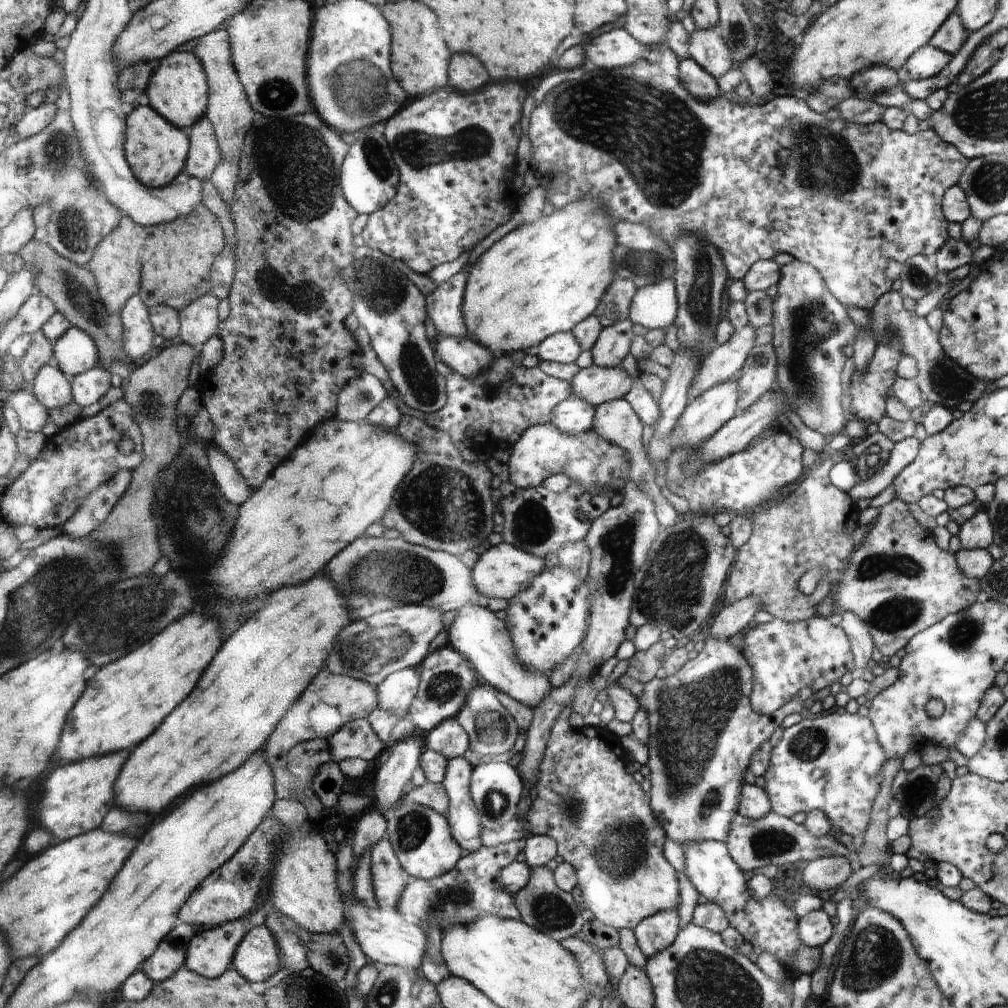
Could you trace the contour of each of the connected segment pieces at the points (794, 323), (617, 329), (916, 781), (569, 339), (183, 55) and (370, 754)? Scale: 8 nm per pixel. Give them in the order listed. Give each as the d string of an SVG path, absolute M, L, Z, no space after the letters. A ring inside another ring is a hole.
M796 259L781 266L777 293L772 299L771 343L776 354L773 390L792 404L790 412L796 413L808 428L820 432L827 439L844 432L844 428L844 434L850 438L866 436L864 428L868 428L869 424L858 418L856 421L850 418L852 421L848 424L846 412L840 404L840 372L846 362L842 350L848 344L852 345L858 335L857 324L849 316L845 305L834 300L834 294L826 288L825 278L816 268ZM804 386L810 392L804 392Z
M628 318L609 327L602 327L596 344L591 348L593 364L600 368L616 368L630 352L634 323Z
M920 764L908 773L906 784L900 788L898 795L894 794L894 800L902 802L901 815L904 818L921 817L934 806L935 786L940 776L945 772L941 764Z
M559 332L549 336L538 346L539 360L570 364L575 363L581 350L571 332Z
M192 47L169 54L157 64L148 88L150 104L172 124L189 131L209 114L210 77L204 62L194 54Z
M356 719L345 724L340 731L330 737L332 761L339 763L346 759L374 760L384 748L382 739L374 732L369 720Z

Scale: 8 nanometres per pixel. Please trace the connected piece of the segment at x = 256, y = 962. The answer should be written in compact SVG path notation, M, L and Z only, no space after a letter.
M266 925L246 932L238 944L233 964L233 968L249 982L262 982L280 968L278 944Z

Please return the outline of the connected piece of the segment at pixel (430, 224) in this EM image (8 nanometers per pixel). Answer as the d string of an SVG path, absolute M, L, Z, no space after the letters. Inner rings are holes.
M516 82L490 84L490 88L484 88L482 92L470 92L470 94L458 94L456 90L442 88L442 92L434 92L434 96L416 98L412 104L402 108L398 116L390 116L390 120L386 122L386 140L390 140L391 147L394 146L392 152L397 168L400 170L400 186L397 188L397 195L384 208L368 215L368 222L361 232L365 244L386 253L386 256L391 257L405 269L429 275L436 266L444 262L453 262L464 253L471 252L476 244L484 240L493 230L506 224L518 207L518 200L523 197L523 192L514 187L514 176L516 176L516 146L522 136L520 118L522 118L524 100L526 100L526 92Z

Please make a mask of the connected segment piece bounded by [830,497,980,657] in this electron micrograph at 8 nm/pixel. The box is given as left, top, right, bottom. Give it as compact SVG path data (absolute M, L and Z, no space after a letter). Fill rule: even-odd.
M895 497L887 504L880 507L880 514L878 514L875 521L869 526L868 532L869 533L865 535L863 539L862 546L854 552L853 558L850 559L849 567L844 570L842 578L836 583L836 590L830 595L833 596L834 604L836 604L838 610L850 610L850 612L858 614L858 616L868 624L868 628L870 628L870 636L872 636L876 648L878 648L884 656L894 656L898 650L908 646L909 640L912 639L914 635L917 635L918 632L925 631L926 628L930 628L933 624L940 622L940 620L944 619L945 616L948 616L949 614L954 614L960 610L966 610L966 608L978 601L977 597L980 593L980 584L978 584L978 580L966 576L966 573L963 573L959 566L956 566L954 554L950 554L950 551L948 550L944 552L944 550L940 550L940 548L936 546L932 531L924 530L924 528L914 520L914 516L912 516L912 512L908 510L908 506L906 506L906 504L899 498Z

